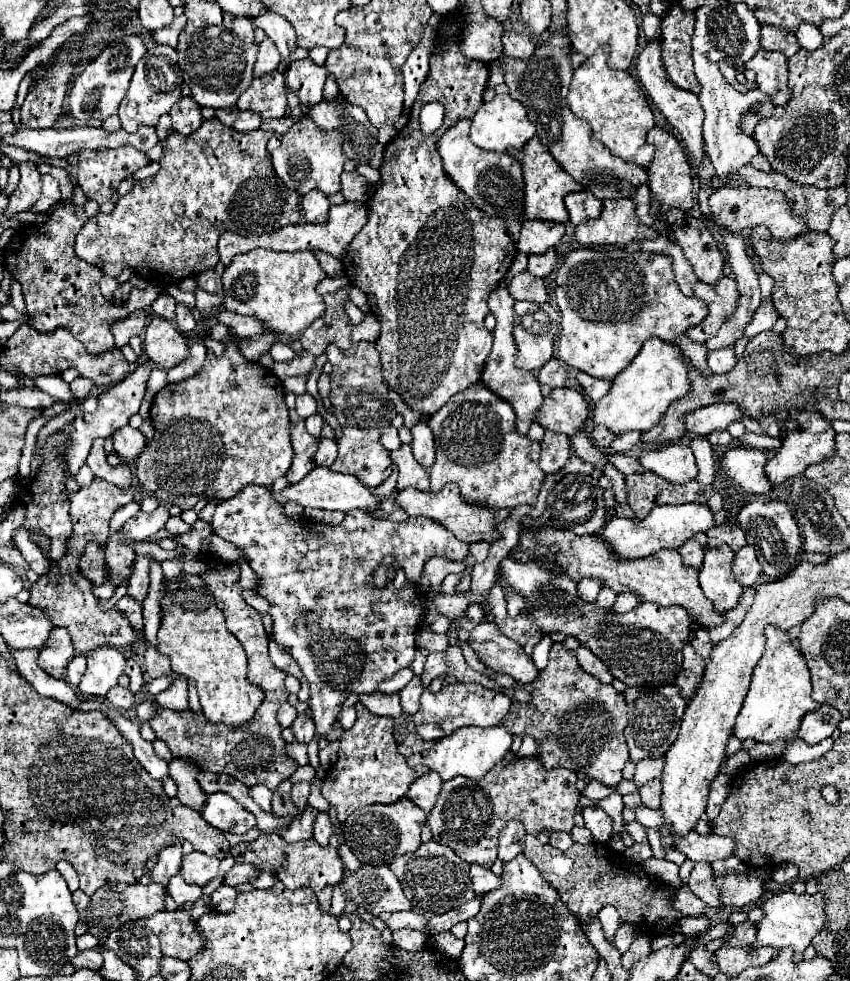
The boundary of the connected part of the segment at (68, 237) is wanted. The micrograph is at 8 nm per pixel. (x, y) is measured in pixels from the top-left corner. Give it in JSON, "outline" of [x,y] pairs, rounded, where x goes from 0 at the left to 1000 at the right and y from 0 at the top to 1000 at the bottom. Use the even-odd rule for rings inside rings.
{"outline":[[[71,209],[52,227],[31,229],[16,238],[12,248],[5,252],[5,272],[24,288],[31,307],[38,333],[47,339],[61,339],[68,333],[80,335],[106,362],[125,360],[134,356],[134,344],[129,331],[145,326],[162,315],[172,315],[186,303],[186,295],[176,291],[172,297],[155,297],[146,313],[134,313],[120,303],[115,286],[120,276],[87,258],[87,244],[96,229],[104,225],[99,211]]]}

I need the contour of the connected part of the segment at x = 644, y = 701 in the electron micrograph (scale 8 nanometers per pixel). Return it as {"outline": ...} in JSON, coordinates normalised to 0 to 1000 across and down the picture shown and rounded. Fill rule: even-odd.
{"outline":[[[795,698],[781,700],[739,700],[734,704],[734,713],[739,719],[739,741],[736,755],[741,764],[741,776],[751,778],[765,772],[779,772],[788,759],[798,751],[798,743],[802,737],[802,729],[807,723],[807,713],[800,708]]]}

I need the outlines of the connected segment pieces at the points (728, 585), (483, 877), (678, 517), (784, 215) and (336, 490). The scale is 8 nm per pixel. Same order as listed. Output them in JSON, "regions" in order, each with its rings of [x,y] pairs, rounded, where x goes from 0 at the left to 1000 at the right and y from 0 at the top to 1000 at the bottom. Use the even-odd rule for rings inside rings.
{"regions":[[[[847,556],[831,560],[828,574],[824,578],[824,598],[847,625],[854,625],[868,617],[873,607],[873,596],[866,594],[859,582],[861,570],[864,562],[856,556]]],[[[553,882],[553,896],[560,912],[572,912],[588,904],[588,894],[567,882]]],[[[805,513],[805,515],[776,515],[765,521],[765,525],[755,531],[741,529],[720,529],[715,535],[704,541],[713,549],[713,554],[732,568],[732,570],[751,570],[769,566],[774,560],[798,560],[807,549],[816,547],[819,543],[831,543],[842,535],[842,525],[833,515],[824,513]]],[[[873,189],[847,191],[845,195],[835,199],[833,211],[835,211],[835,221],[842,225],[842,229],[859,235],[861,233],[873,235],[880,231],[885,233],[889,229],[899,229],[911,244],[929,244],[951,235],[948,229],[944,229],[944,223],[929,217],[929,209],[925,209],[925,203],[920,201],[920,197],[908,193],[889,193],[889,191],[873,191]]],[[[372,476],[365,480],[353,492],[339,494],[329,503],[320,503],[320,509],[329,515],[336,513],[351,513],[355,517],[369,517],[369,519],[386,519],[386,521],[402,521],[409,523],[414,519],[442,519],[447,515],[447,507],[438,505],[438,498],[426,494],[416,484],[405,484],[405,482],[393,482],[386,476]]]]}

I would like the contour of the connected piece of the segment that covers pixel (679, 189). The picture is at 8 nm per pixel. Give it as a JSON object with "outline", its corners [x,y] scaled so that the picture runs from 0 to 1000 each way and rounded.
{"outline":[[[767,129],[762,136],[762,146],[767,146],[772,150],[769,162],[762,170],[762,178],[765,178],[765,195],[767,195],[767,201],[776,205],[776,215],[784,217],[791,211],[809,215],[816,207],[814,176],[812,176],[812,166],[809,166],[809,160],[805,156],[800,144],[791,136],[786,136],[784,131]]]}

